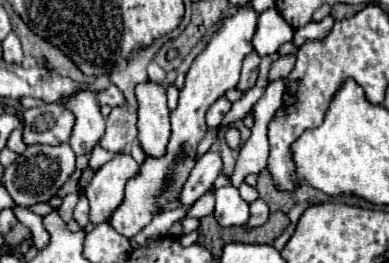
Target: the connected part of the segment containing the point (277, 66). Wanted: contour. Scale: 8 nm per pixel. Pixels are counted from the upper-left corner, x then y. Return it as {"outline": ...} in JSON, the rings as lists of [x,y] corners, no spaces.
{"outline":[[[286,55],[286,57],[280,57],[276,61],[272,61],[272,67],[270,67],[270,81],[276,81],[280,77],[286,77],[294,67],[294,55]]]}

